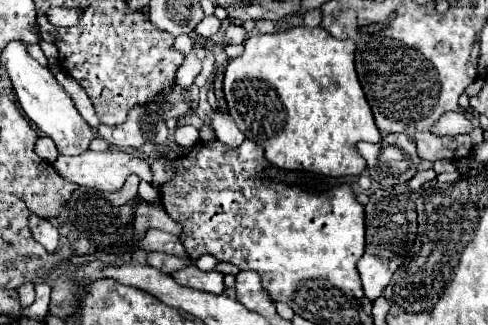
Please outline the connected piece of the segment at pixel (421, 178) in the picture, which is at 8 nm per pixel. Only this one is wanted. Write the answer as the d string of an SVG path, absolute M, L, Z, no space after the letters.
M427 169L427 171L419 171L409 183L407 183L407 187L409 187L409 191L417 191L425 181L431 181L431 179L435 179L437 177L437 173L433 171L433 169Z

